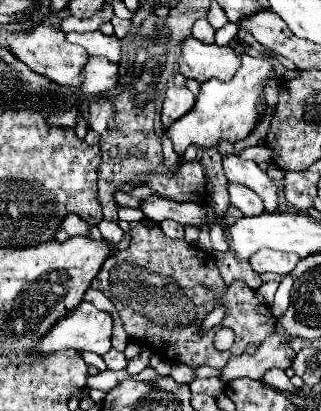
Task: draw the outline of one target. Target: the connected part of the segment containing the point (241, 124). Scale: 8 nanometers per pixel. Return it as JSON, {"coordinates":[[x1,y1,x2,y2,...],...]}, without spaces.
{"coordinates":[[265,49,263,57,241,53,241,67,237,69,235,77,229,83,221,83,217,79,205,81,201,85,195,107,181,121,177,121,177,125,167,127,167,135,173,141,175,153,183,155,191,143,197,143,201,147,213,147,223,139,233,141,233,143,239,139,245,139,253,131,259,119,257,107,259,107,261,95,265,93,265,85,271,79,269,75,275,69,273,61,277,61,277,55,269,49]]}

